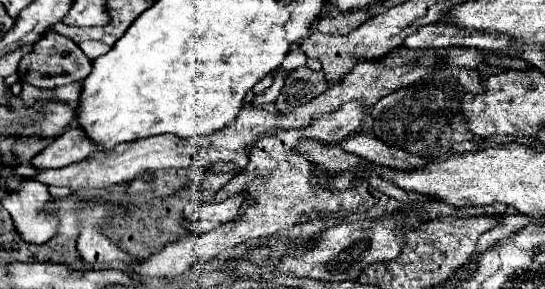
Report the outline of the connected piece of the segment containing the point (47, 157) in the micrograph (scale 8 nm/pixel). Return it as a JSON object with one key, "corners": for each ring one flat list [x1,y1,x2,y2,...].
{"corners":[[73,126,69,132,53,140,45,150,41,150,35,158,31,158,29,164,37,170,63,168,73,162,81,162,95,150,97,150,97,144,91,142,79,126]]}

